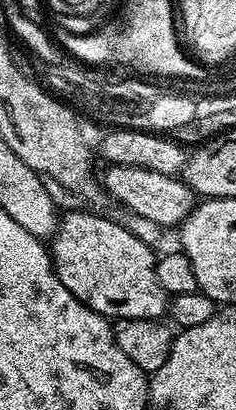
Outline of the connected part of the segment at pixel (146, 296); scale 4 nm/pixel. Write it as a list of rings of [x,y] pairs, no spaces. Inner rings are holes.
[[[69,211],[60,218],[58,231],[54,234],[51,243],[53,270],[57,272],[57,277],[63,283],[63,287],[67,287],[67,291],[71,291],[75,299],[79,299],[99,315],[110,319],[119,321],[151,319],[155,321],[164,318],[171,298],[163,291],[163,287],[159,287],[154,246],[143,243],[143,239],[131,235],[131,231],[122,227],[120,220],[112,221],[111,218],[100,217],[97,213],[81,212]]]

